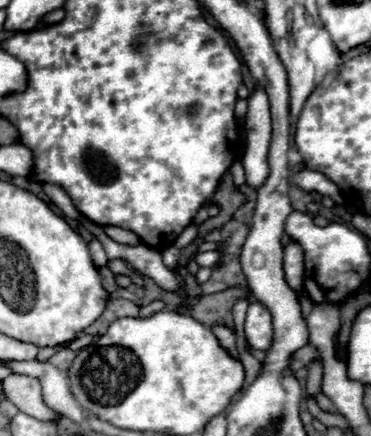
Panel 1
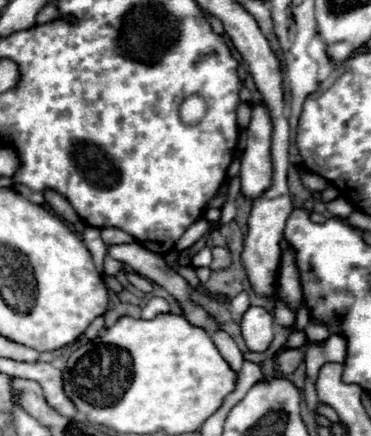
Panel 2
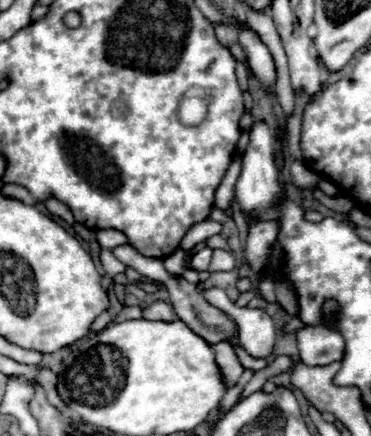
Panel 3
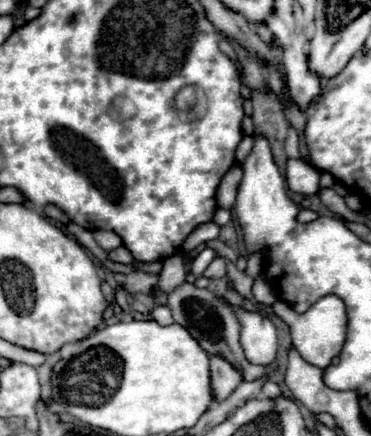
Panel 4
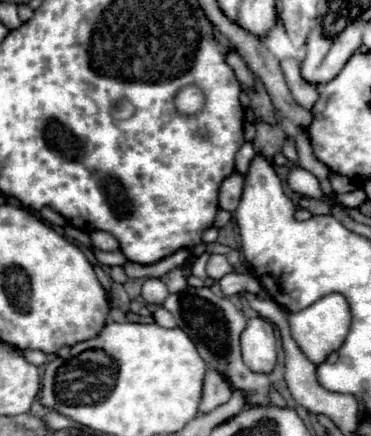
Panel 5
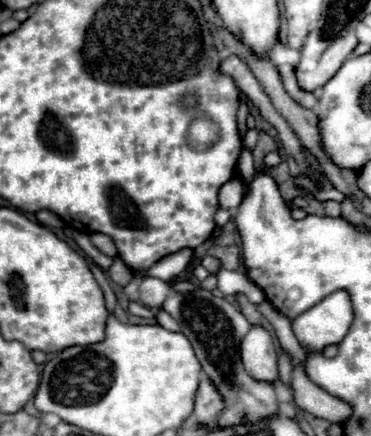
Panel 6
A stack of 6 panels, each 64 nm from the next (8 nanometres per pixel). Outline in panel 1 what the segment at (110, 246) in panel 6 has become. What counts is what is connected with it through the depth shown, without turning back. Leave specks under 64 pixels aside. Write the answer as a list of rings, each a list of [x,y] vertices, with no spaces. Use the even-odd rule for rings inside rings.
[[[104,226],[104,232],[106,232],[112,240],[116,240],[116,242],[120,242],[120,244],[126,244],[126,246],[136,246],[136,244],[140,244],[138,234],[134,234],[132,230],[120,228],[120,226]]]

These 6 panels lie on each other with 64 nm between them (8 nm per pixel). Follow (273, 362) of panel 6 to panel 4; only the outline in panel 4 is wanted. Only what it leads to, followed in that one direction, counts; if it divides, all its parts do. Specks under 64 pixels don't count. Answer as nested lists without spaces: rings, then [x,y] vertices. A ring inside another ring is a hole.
[[[230,306],[234,310],[234,316],[238,318],[242,330],[240,330],[240,344],[244,348],[244,354],[252,364],[272,364],[276,358],[276,328],[272,320],[260,312],[250,312],[242,306]]]

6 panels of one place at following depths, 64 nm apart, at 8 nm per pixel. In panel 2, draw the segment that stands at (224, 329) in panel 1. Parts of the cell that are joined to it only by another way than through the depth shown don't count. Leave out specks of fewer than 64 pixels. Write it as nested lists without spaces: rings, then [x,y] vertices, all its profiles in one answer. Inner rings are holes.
[[[216,330],[216,332],[212,334],[212,340],[214,340],[216,348],[220,350],[220,354],[224,356],[224,360],[230,364],[230,368],[236,370],[236,372],[240,372],[240,364],[244,362],[244,358],[242,358],[240,348],[238,348],[236,342],[232,340],[232,336],[226,334],[224,330]]]

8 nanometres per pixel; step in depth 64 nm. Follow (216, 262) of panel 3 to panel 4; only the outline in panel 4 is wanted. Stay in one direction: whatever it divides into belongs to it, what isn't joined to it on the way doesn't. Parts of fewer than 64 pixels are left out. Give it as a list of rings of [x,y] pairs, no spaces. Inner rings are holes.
[[[226,260],[226,270],[228,270],[228,278],[230,278],[230,280],[232,280],[232,284],[234,284],[234,290],[236,290],[240,296],[244,296],[244,298],[254,300],[254,298],[252,298],[252,294],[250,294],[250,288],[252,288],[254,280],[252,280],[248,274],[238,272],[236,264],[234,264],[234,262],[230,262],[230,260]]]

